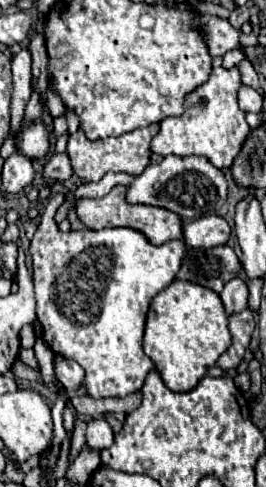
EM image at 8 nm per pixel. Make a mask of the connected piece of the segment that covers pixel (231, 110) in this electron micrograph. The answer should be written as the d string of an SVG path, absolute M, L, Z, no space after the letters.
M214 67L208 81L188 93L184 99L184 113L180 117L168 117L160 123L158 135L152 139L150 149L162 157L166 155L200 155L208 157L218 169L228 169L234 157L240 153L244 139L250 135L246 113L238 107L238 89L242 85L238 67L224 69Z

